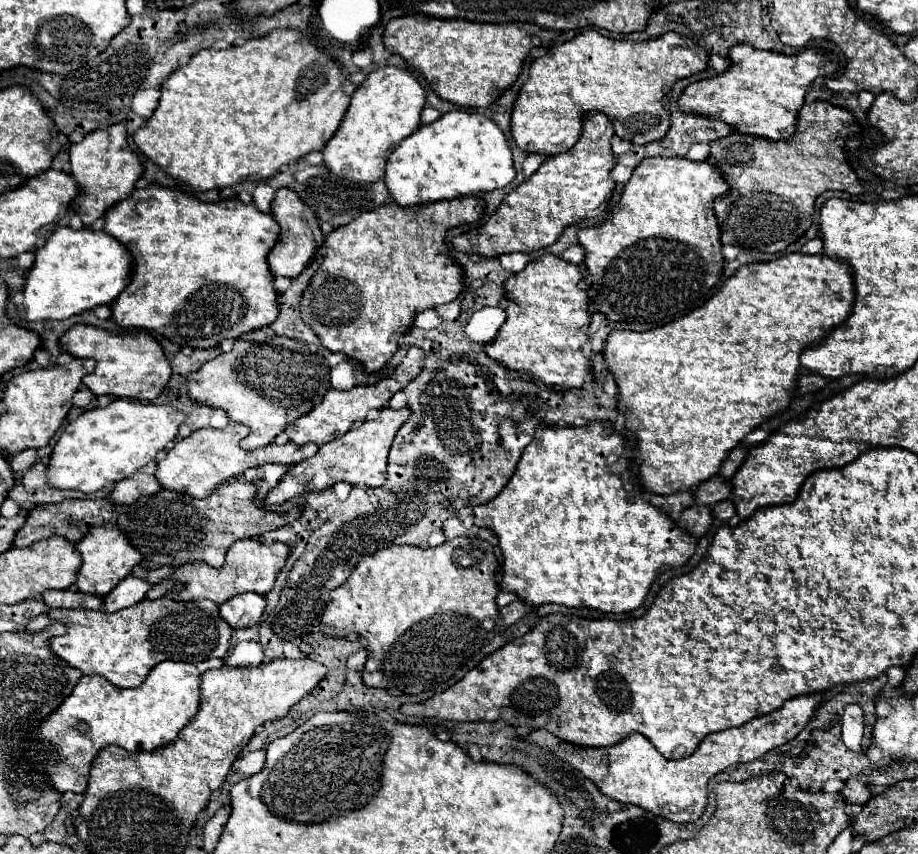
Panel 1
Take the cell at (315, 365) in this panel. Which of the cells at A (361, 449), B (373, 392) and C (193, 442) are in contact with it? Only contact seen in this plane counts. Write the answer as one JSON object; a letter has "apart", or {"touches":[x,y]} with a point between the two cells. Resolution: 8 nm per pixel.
{"A":"apart","B":{"touches":[308,412]},"C":{"touches":[246,436]}}

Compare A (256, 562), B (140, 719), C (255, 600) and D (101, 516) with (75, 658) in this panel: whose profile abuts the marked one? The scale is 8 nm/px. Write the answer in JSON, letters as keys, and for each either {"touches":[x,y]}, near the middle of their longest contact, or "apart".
{"A":{"touches":[191,600]},"B":{"touches":[144,680]},"C":{"touches":[223,619]},"D":"apart"}

